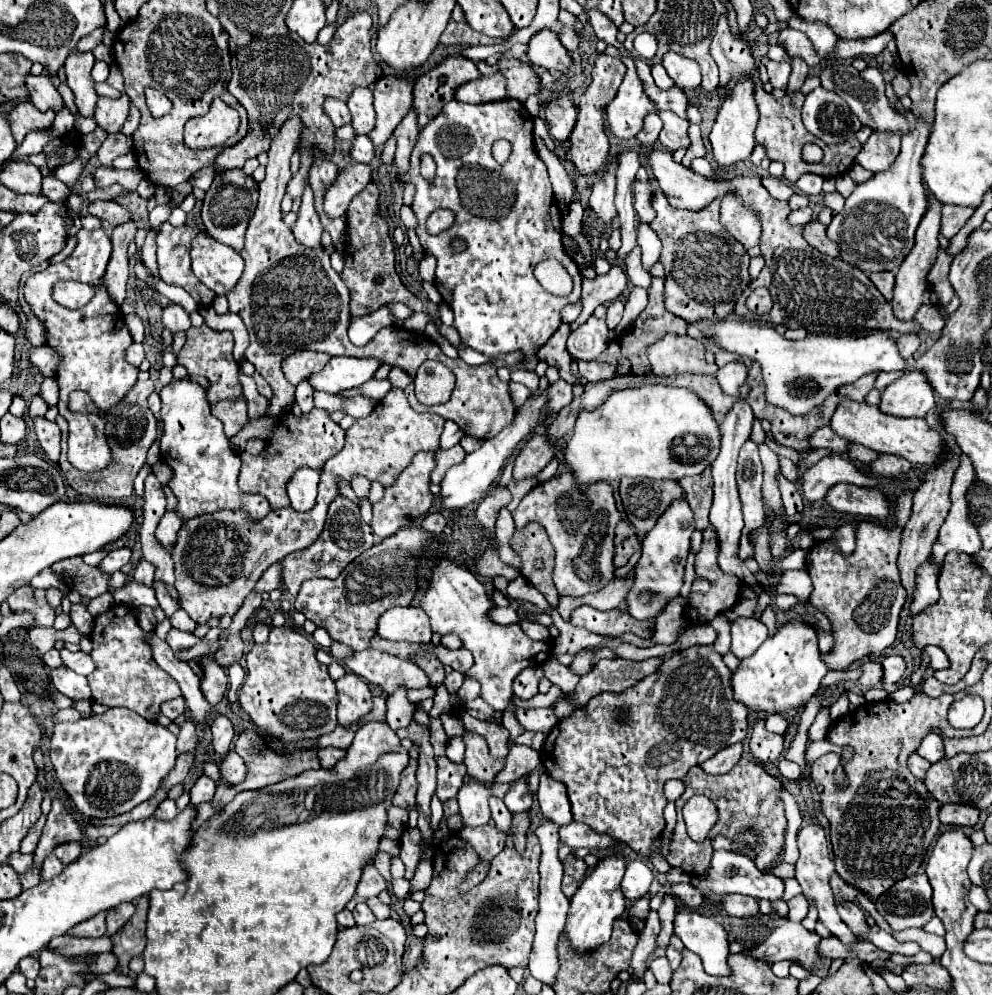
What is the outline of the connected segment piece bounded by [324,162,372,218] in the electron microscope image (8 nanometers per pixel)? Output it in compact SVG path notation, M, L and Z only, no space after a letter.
M348 162L344 166L344 172L338 174L336 182L328 190L324 198L324 212L330 218L338 218L346 212L350 200L364 190L364 186L370 182L370 164L360 164L360 162Z

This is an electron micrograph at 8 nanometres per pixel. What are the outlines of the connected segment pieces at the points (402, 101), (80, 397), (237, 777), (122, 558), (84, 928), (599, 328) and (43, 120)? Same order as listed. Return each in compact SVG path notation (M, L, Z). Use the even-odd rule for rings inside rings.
M384 76L376 82L374 88L374 108L378 114L376 128L368 134L374 148L384 146L384 142L392 136L398 122L412 108L412 88L416 76Z
M76 390L76 392L70 394L70 410L72 412L82 412L82 414L96 414L98 408L94 406L94 402L90 400L90 396L86 392Z
M230 750L224 758L220 758L220 778L224 782L230 782L230 784L236 784L236 782L242 782L246 778L246 766L242 762L242 758Z
M118 548L118 550L112 550L108 552L108 556L96 566L100 572L104 574L114 574L116 570L120 570L124 564L130 562L130 556L132 556L132 550L130 548Z
M96 914L96 918L90 918L88 922L80 922L80 926L74 926L68 934L72 936L84 936L84 938L98 938L106 934L106 924L102 932L102 922L106 922L106 914Z
M590 316L578 330L568 336L566 350L576 360L592 360L608 346L608 326L604 320Z
M20 102L10 114L8 114L8 120L10 120L10 128L12 128L12 134L16 138L18 144L22 144L24 136L30 132L30 130L42 130L42 128L50 128L52 122L54 122L54 110L48 110L48 112L40 112L36 106L32 106L32 102Z

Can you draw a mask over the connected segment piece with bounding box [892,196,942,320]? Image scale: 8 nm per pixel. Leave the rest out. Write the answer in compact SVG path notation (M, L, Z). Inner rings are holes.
M930 196L930 206L928 206L928 214L922 218L918 230L916 230L916 244L910 250L910 254L904 258L904 262L900 264L900 270L896 274L896 284L894 284L894 314L900 320L914 320L918 308L924 304L924 290L926 290L926 274L932 268L932 262L936 260L936 252L940 248L938 244L938 234L940 234L940 210L942 204L936 202L936 198Z

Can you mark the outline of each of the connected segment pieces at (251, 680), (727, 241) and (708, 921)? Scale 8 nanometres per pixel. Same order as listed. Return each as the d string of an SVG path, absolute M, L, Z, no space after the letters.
M286 626L272 628L268 640L246 654L246 680L238 700L260 730L286 742L318 738L338 726L336 686L328 668L316 660L316 644Z
M662 190L652 192L652 206L656 218L650 228L658 234L662 242L660 262L664 264L664 304L674 316L686 322L698 320L720 320L734 312L734 304L750 284L748 264L750 256L746 248L732 238L720 224L720 200L710 202L706 208L692 212L680 210L668 204Z
M680 912L674 920L674 932L688 950L700 956L706 974L728 976L732 972L728 966L730 936L714 918Z

